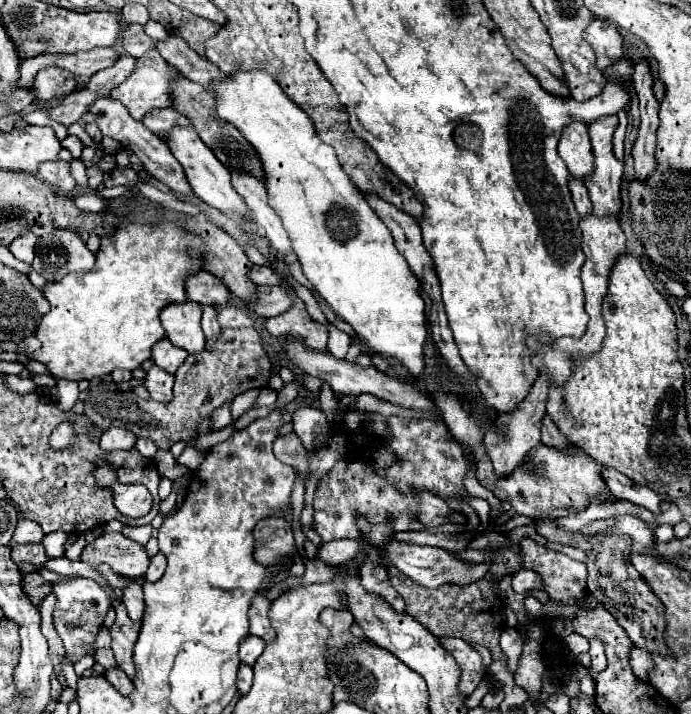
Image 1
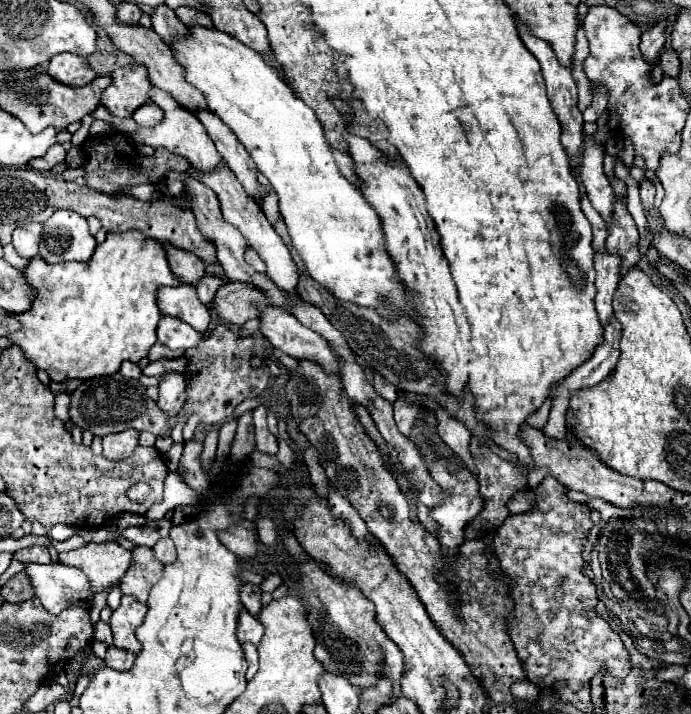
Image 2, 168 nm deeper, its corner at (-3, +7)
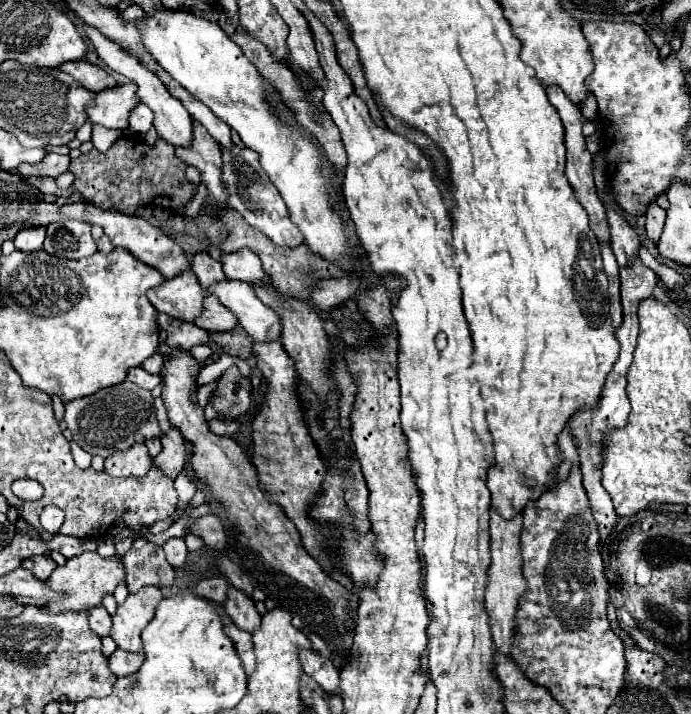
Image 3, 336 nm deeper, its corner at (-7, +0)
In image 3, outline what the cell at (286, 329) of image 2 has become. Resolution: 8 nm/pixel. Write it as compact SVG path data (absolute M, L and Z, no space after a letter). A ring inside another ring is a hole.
M226 279L224 283L216 285L216 291L212 291L212 295L216 295L220 303L224 303L238 317L240 325L254 341L266 343L280 339L280 315L276 315L274 309L270 309L256 297L250 283Z

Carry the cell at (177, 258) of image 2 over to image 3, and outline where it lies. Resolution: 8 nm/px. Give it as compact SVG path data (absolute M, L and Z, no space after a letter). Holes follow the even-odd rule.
M80 199L74 205L62 207L62 213L66 217L72 217L72 219L80 219L80 221L86 221L86 223L100 225L116 247L128 247L128 251L132 251L132 255L136 255L140 261L156 267L158 271L162 271L162 275L166 279L174 279L176 275L180 275L180 273L190 269L190 259L186 257L182 247L172 237L164 235L164 231L160 231L158 227L152 227L144 219L132 219L132 217L128 217L124 213L118 213L118 211L104 211L100 207L86 205L84 199Z

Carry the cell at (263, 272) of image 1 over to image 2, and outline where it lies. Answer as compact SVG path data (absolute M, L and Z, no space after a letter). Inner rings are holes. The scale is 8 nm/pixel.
M248 248L248 252L244 252L244 260L248 260L248 264L254 270L258 270L258 272L264 272L266 270L266 264L260 260L260 256L258 256L258 252L254 248Z

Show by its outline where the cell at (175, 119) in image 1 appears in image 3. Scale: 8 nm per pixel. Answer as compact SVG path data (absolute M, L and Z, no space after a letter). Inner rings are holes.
M140 103L140 105L136 107L136 111L132 111L132 115L130 115L128 121L130 121L130 129L132 129L132 131L144 135L144 133L148 133L148 131L152 129L152 121L154 121L152 109Z

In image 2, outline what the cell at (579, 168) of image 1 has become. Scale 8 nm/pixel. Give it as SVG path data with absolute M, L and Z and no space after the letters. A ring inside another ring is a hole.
M584 138L584 152L582 152L582 164L580 164L580 178L588 190L590 204L604 216L604 222L612 222L612 200L614 192L612 186L602 170L602 160L604 160L604 150L590 138Z

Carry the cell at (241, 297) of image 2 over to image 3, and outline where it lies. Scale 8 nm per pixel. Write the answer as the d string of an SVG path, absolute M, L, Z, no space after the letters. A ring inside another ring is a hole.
M206 295L204 311L200 319L196 319L196 325L206 331L232 331L238 325L238 319L214 295Z

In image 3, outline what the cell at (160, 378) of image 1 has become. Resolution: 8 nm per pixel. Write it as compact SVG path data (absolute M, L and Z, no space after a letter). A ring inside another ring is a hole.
M170 425L170 431L162 435L162 451L158 453L154 463L160 469L164 469L164 473L170 475L172 479L184 469L186 445L184 445L184 437L180 435L180 429L176 429L174 425Z

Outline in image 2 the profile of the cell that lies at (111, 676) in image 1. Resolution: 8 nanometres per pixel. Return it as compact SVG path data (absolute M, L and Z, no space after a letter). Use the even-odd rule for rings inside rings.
M110 646L104 662L112 670L130 670L134 666L134 658L136 658L136 654L124 652L124 650L116 648L116 646Z

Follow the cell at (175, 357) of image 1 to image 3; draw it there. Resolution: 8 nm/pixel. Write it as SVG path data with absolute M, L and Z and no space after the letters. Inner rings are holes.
M160 313L158 315L158 325L166 333L166 341L164 343L168 347L188 351L194 345L210 345L208 331L196 327L194 323L180 323L180 321L172 319L170 315Z

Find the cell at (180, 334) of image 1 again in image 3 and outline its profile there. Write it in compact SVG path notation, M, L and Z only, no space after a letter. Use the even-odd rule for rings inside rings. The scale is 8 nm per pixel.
M188 271L188 275L180 275L180 279L166 279L160 287L148 291L148 299L160 313L188 323L194 323L204 309L204 291L196 283L192 271Z

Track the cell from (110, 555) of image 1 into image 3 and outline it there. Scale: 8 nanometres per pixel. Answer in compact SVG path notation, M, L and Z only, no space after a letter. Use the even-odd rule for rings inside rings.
M82 553L76 555L72 559L66 561L64 567L56 567L52 571L52 575L48 577L48 587L52 587L54 591L64 591L64 603L48 603L46 609L50 611L64 611L64 609L72 609L72 611L80 611L80 609L94 609L102 605L102 599L110 593L114 593L114 589L126 581L126 571L124 571L124 563L120 557L100 557L98 553Z

